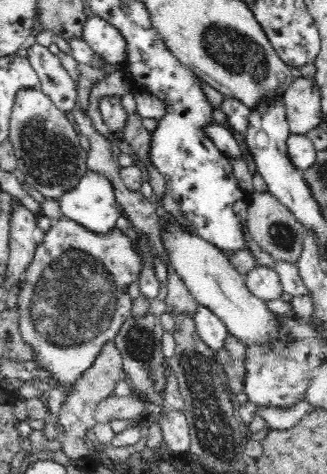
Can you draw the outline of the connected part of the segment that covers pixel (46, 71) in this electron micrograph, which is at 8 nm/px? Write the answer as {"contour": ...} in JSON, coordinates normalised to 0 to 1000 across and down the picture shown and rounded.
{"contour":[[[116,91],[98,95],[83,112],[86,129],[116,160],[119,188],[159,211],[171,228],[208,241],[232,217],[232,186],[180,120]]]}

